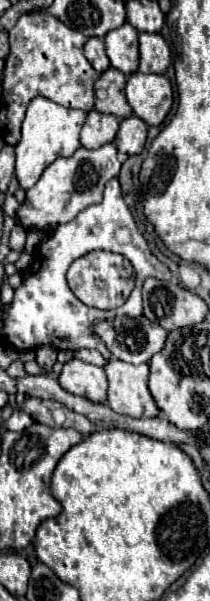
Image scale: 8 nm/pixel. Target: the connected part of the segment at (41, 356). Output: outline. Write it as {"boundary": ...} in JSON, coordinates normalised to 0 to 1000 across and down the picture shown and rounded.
{"boundary":[[[190,576],[171,582],[171,602],[210,622],[248,622],[248,609],[267,602],[267,582],[248,576]]]}

